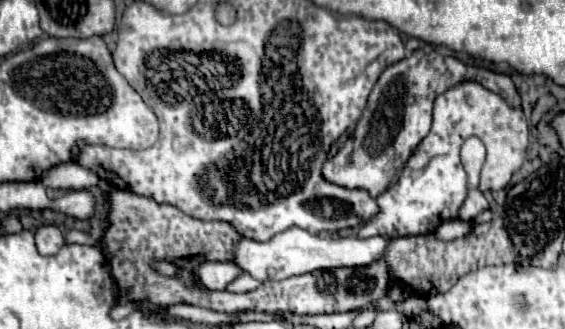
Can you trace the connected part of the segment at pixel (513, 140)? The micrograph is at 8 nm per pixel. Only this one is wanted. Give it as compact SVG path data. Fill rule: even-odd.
M462 82L434 102L434 122L430 134L410 156L404 176L378 196L380 212L362 224L358 238L370 236L416 236L434 232L444 220L454 220L460 204L466 198L468 182L460 164L460 148L466 138L478 136L486 146L486 162L480 174L480 188L502 190L512 174L522 166L528 146L528 124L520 108L510 108L498 94L482 88L476 82Z

